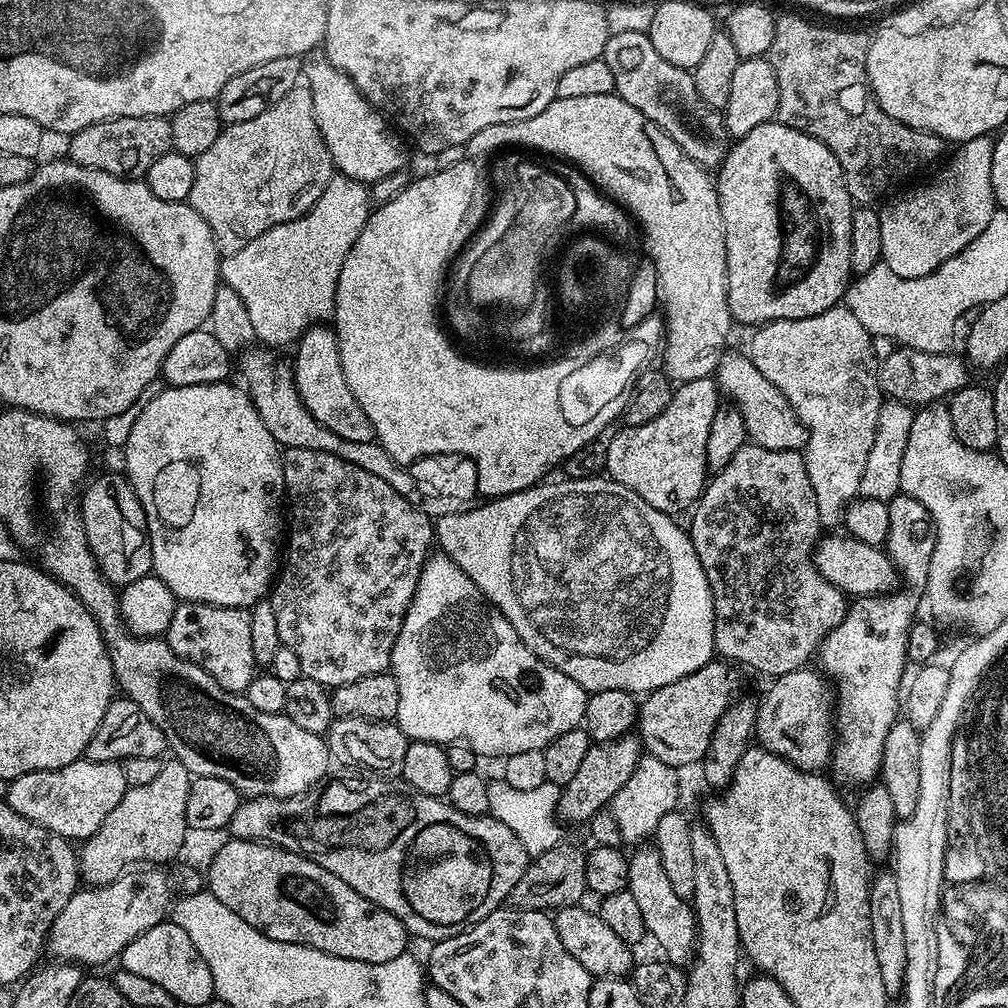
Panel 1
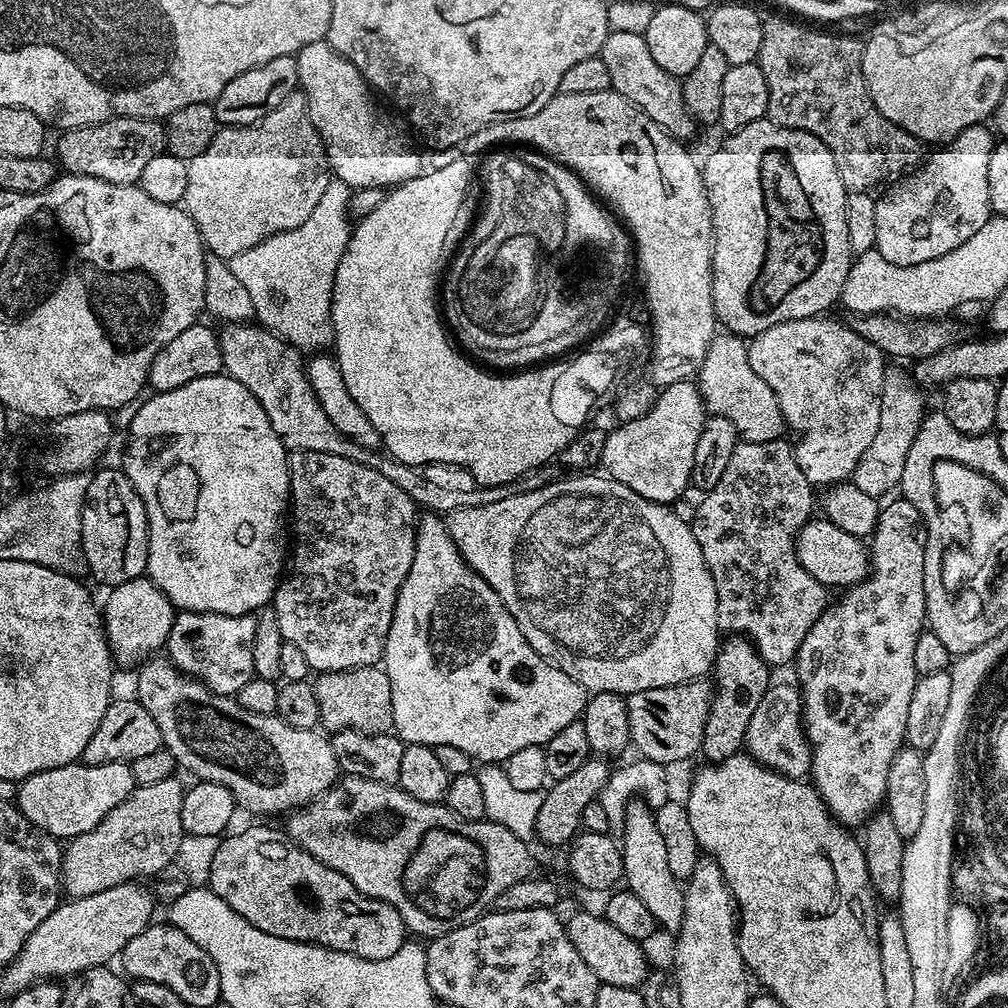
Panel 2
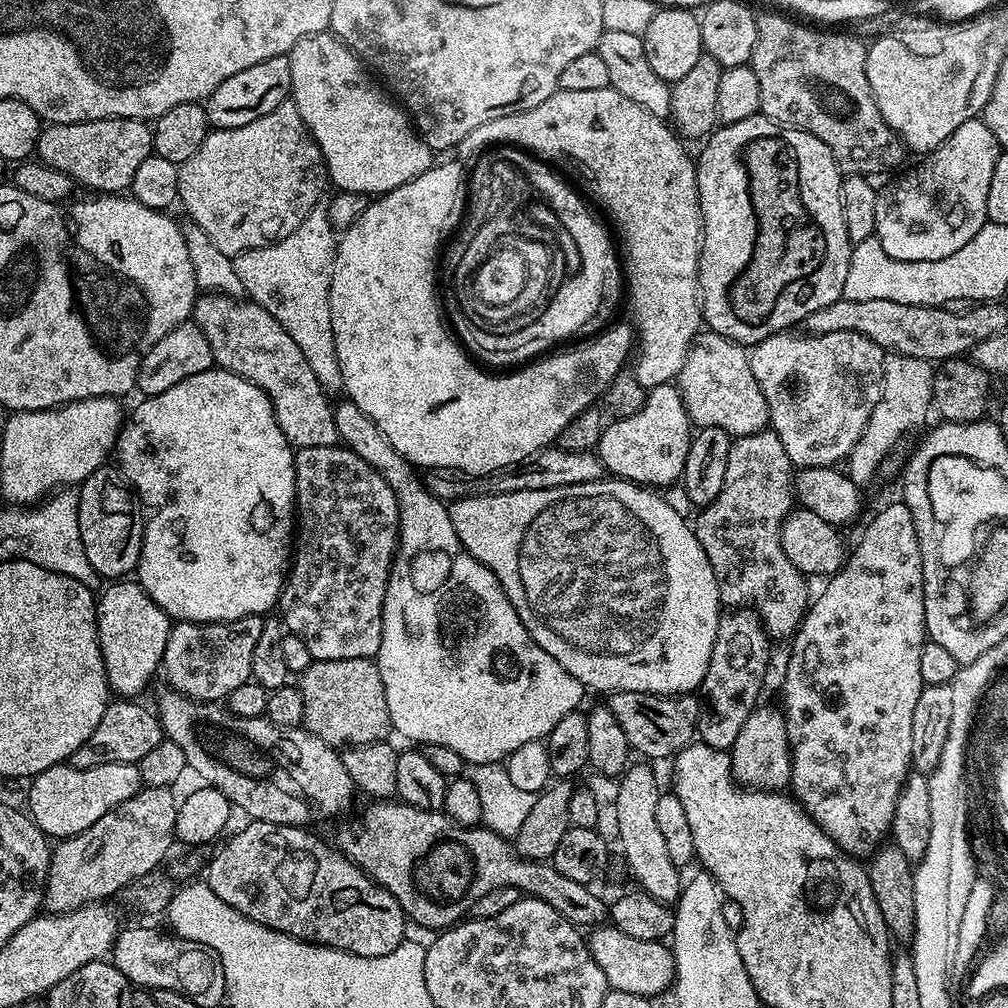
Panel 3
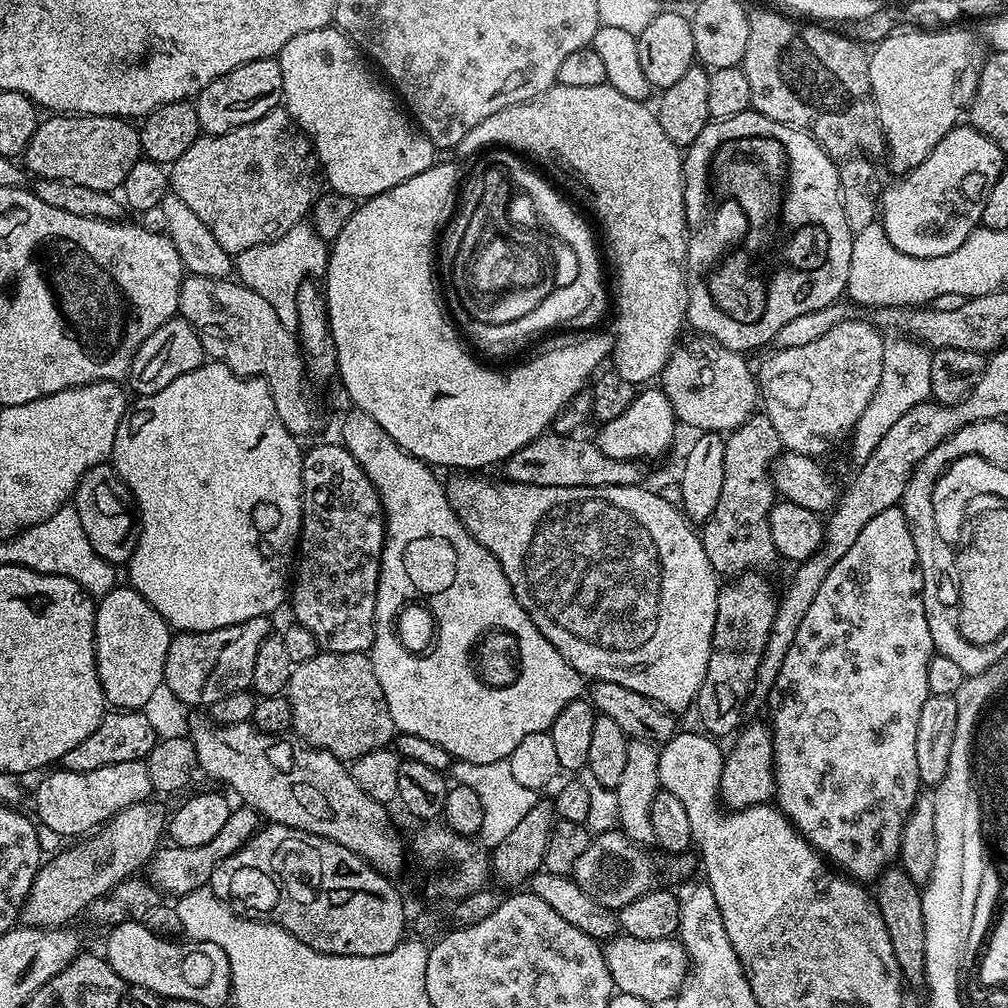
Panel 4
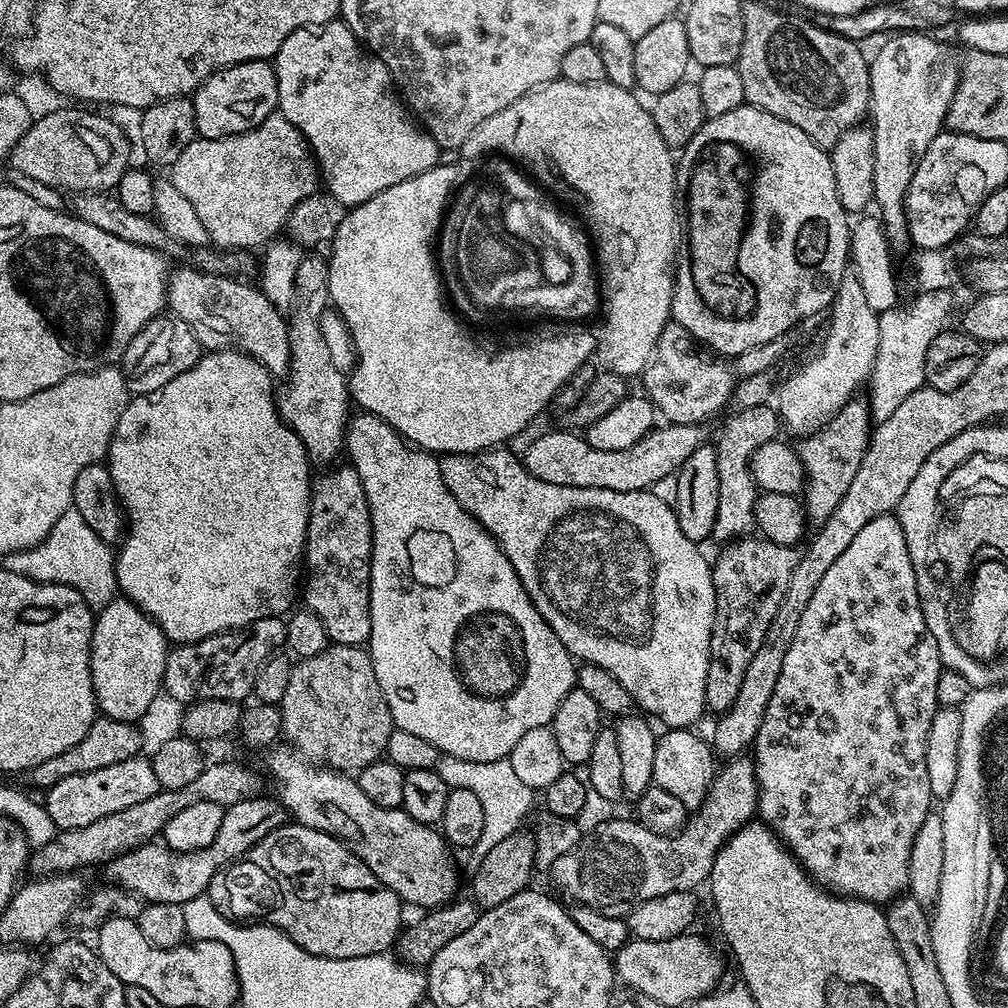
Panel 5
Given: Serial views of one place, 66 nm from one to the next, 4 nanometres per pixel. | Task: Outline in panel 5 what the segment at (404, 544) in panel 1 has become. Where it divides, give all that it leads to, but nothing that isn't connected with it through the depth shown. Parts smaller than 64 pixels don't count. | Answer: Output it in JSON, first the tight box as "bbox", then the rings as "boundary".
{"bbox":[302,467,372,645],"boundary":[[[329,467],[312,482],[308,515],[308,543],[303,563],[308,581],[302,584],[302,600],[326,626],[332,644],[367,645],[370,622],[370,566],[372,565],[372,519],[366,494],[355,468]]]}

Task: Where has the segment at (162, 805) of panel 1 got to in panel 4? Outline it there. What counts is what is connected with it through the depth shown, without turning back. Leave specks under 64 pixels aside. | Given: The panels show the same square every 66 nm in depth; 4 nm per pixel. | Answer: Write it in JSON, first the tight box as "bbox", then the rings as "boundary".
{"bbox":[20,802,166,928],"boundary":[[[153,802],[124,808],[107,824],[69,846],[49,855],[34,878],[34,886],[20,909],[20,920],[33,928],[63,928],[76,915],[87,913],[95,899],[102,898],[128,877],[135,877],[151,860],[166,836],[166,812]]]}

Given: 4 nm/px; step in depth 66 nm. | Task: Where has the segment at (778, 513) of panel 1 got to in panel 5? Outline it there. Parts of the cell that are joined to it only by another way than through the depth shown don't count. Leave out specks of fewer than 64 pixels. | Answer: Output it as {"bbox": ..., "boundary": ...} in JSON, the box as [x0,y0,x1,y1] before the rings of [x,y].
{"bbox":[711,403,782,542],"boundary":[[[771,403],[741,408],[733,413],[725,422],[720,437],[714,441],[718,458],[718,518],[714,518],[711,539],[719,542],[735,542],[747,537],[755,529],[754,506],[758,489],[756,481],[749,478],[748,464],[758,446],[766,446],[766,442],[777,439],[782,432],[782,421]]]}

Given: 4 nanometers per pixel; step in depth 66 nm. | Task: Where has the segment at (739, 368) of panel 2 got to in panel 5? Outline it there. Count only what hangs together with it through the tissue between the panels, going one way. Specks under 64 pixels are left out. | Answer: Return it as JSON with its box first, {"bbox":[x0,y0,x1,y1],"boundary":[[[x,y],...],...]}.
{"bbox":[642,322,734,425],"boundary":[[[675,322],[668,323],[662,330],[652,360],[642,373],[643,380],[643,391],[657,413],[669,424],[703,425],[711,416],[729,407],[733,399],[734,373],[731,367],[701,347],[681,324]]]}

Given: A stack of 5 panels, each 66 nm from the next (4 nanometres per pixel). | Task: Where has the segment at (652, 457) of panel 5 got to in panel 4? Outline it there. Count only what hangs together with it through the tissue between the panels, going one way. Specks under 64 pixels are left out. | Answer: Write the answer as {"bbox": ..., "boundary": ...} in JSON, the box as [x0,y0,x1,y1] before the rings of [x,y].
{"bbox":[505,432,641,486],"boundary":[[[547,432],[516,451],[505,461],[505,479],[516,484],[536,486],[622,486],[637,485],[641,480],[641,465],[637,461],[609,458],[593,441],[580,436],[560,436]]]}

